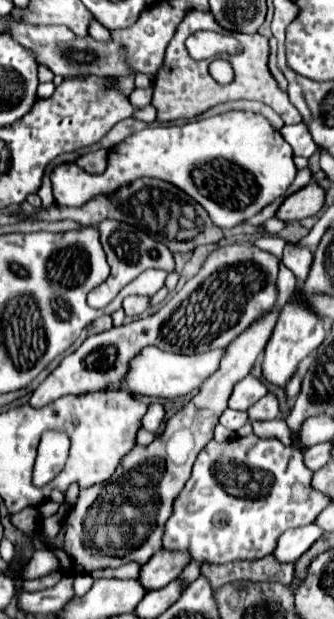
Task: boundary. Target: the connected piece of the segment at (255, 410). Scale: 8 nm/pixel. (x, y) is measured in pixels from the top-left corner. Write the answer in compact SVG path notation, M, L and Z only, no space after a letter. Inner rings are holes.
M266 394L248 410L248 422L256 422L256 420L264 422L264 420L274 420L278 416L280 416L280 410L278 410L278 400L274 394Z

